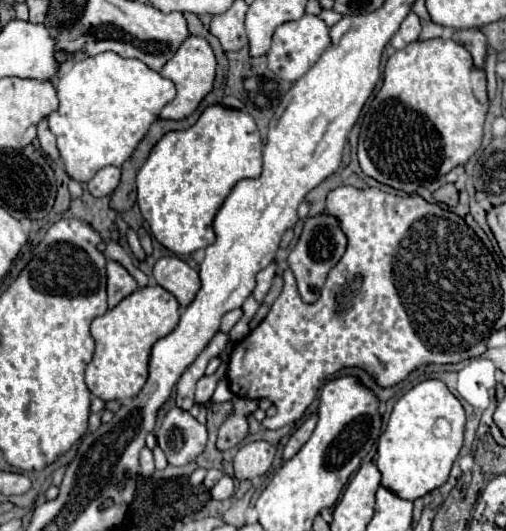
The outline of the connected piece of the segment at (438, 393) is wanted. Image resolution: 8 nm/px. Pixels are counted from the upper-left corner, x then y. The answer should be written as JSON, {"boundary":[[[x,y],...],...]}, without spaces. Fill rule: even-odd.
{"boundary":[[[424,380],[416,384],[412,390],[408,390],[396,404],[390,414],[386,430],[378,438],[378,458],[376,466],[382,474],[382,486],[394,492],[396,496],[414,502],[416,498],[422,498],[424,494],[432,492],[434,488],[442,486],[448,480],[450,468],[454,460],[458,458],[458,452],[462,448],[464,440],[464,408],[460,400],[446,388],[442,380]]]}

